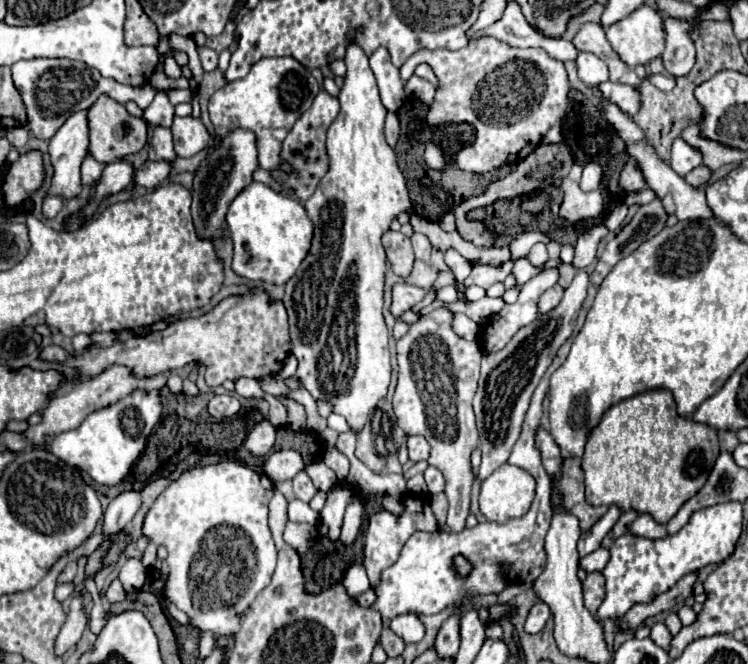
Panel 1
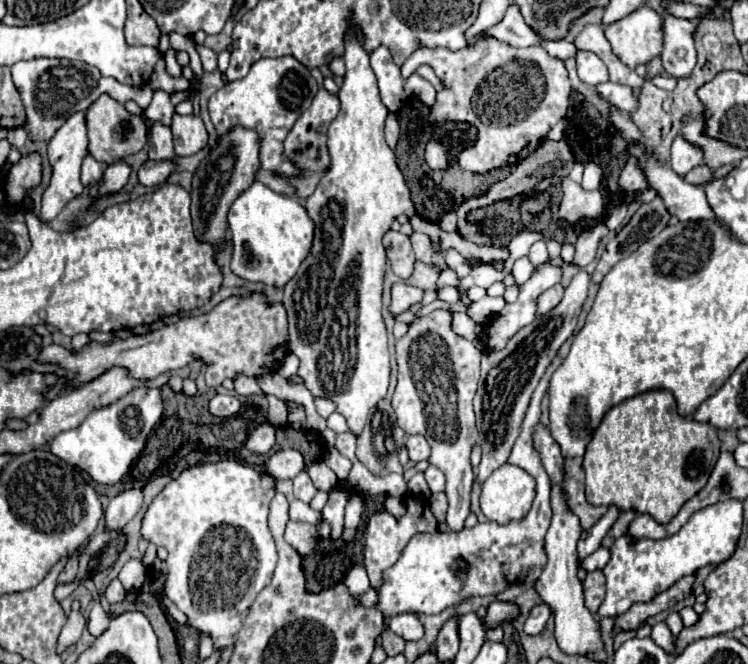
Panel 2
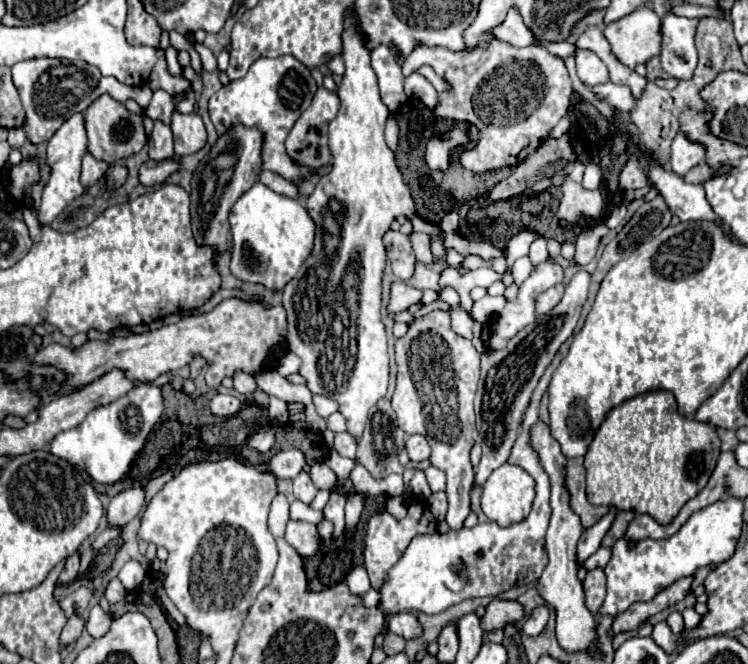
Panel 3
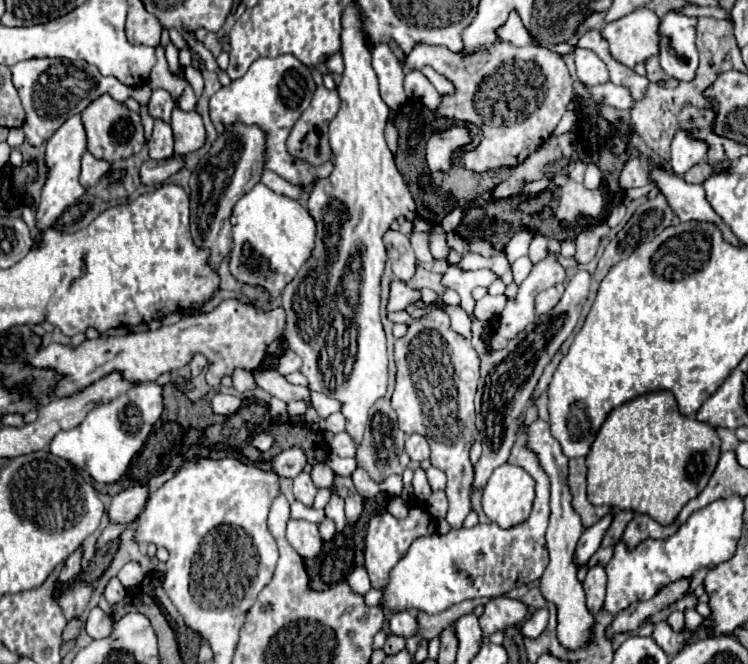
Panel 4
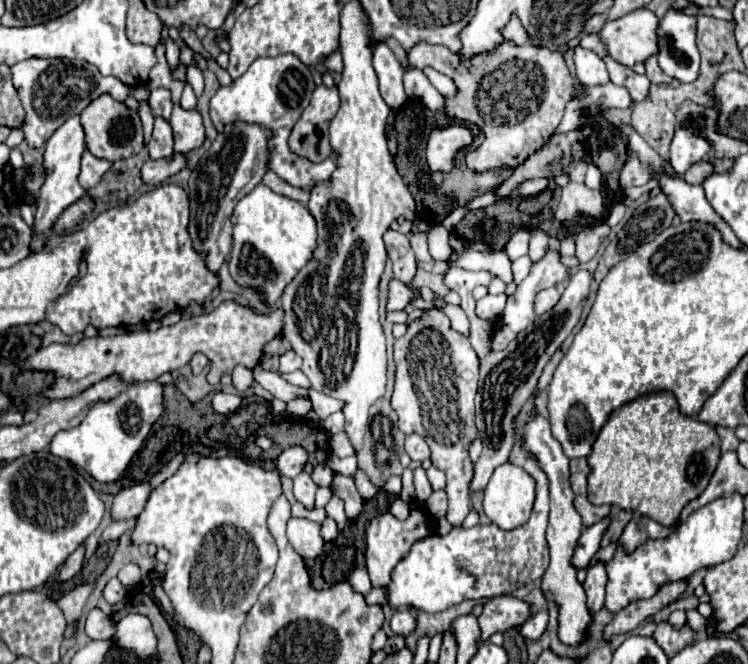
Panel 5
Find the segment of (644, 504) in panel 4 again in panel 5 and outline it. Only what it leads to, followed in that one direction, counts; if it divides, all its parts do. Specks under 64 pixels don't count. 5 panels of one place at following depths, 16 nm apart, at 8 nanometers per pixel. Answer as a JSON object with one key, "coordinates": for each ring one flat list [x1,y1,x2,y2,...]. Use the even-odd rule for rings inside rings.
{"coordinates":[[672,392,644,394,614,410,606,420,606,424,602,426,588,456,588,466,590,466,588,500,596,506,608,504,608,506,620,506,622,510,640,512,650,516,662,526,672,526,680,516,680,510,690,500,702,494,710,476,716,470,720,454,722,454,720,438,714,426,694,418,680,416,678,402]]}

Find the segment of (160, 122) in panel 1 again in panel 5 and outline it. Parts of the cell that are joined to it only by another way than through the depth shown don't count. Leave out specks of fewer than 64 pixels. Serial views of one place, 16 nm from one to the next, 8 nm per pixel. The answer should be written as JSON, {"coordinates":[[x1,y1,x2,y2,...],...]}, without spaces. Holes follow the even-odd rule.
{"coordinates":[[164,88,152,90,148,104,150,104,152,116,160,116,160,118,164,118,164,120,170,120,172,98,170,98,170,92,168,92,168,90,164,90]]}

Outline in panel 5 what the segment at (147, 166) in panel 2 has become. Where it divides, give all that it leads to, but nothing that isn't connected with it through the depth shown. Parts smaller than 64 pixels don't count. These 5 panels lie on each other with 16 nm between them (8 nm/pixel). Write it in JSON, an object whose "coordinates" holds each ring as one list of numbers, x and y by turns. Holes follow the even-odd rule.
{"coordinates":[[172,154,170,158,162,160,148,160,142,166,142,182,148,186,158,186,166,178,178,174,186,166,186,156,182,154]]}

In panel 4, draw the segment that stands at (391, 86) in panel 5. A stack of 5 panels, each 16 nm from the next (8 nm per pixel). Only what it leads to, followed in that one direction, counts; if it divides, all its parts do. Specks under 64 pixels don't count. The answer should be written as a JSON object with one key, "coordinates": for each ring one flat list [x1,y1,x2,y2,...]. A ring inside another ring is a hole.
{"coordinates":[[380,44,372,52,372,68,380,82,380,96,386,102,386,106,396,112,404,102,406,94,402,88,402,66,398,58,392,54,392,50,386,44]]}

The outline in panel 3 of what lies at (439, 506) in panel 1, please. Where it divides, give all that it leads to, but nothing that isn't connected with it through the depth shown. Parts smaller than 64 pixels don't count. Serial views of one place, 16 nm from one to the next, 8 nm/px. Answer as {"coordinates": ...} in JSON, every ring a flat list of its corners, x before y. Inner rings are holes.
{"coordinates":[[436,492,426,500,430,512,434,514,434,518,438,522,442,522,446,518,446,510,448,510,448,502,446,502,446,494,444,492]]}

